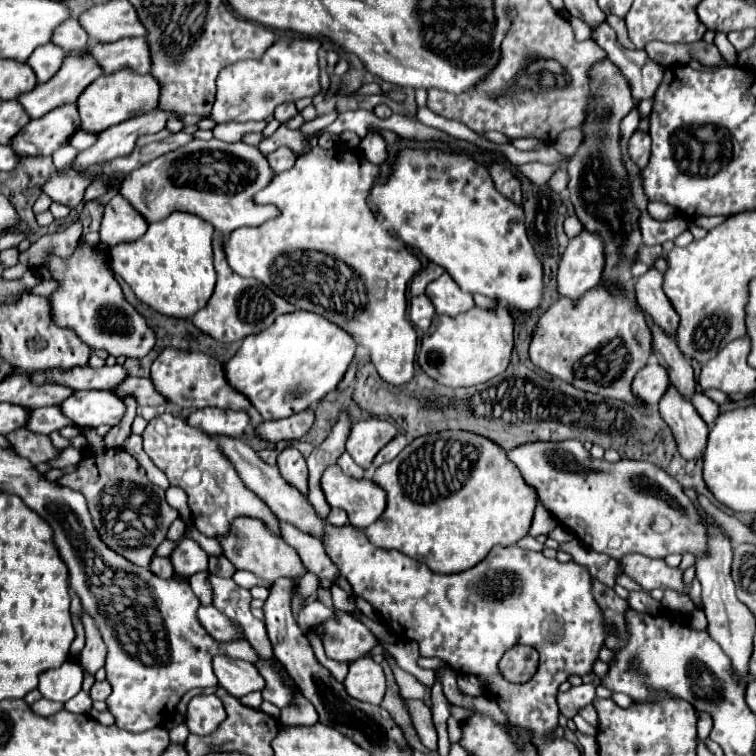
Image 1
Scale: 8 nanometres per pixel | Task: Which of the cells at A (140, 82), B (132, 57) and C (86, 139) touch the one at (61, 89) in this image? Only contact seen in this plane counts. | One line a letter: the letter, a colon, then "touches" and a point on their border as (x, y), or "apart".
A: touches (88, 85)
B: touches (96, 61)
C: apart

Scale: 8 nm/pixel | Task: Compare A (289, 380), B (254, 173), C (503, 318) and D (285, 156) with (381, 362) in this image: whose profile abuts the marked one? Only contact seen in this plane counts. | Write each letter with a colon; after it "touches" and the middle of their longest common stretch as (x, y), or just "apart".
A: touches (333, 322)
B: touches (258, 204)
C: touches (416, 353)
D: touches (287, 169)

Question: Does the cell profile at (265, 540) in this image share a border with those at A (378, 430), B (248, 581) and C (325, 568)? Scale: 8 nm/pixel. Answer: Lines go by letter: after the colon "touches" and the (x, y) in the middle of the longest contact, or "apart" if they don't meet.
A: apart
B: touches (254, 574)
C: touches (294, 549)

